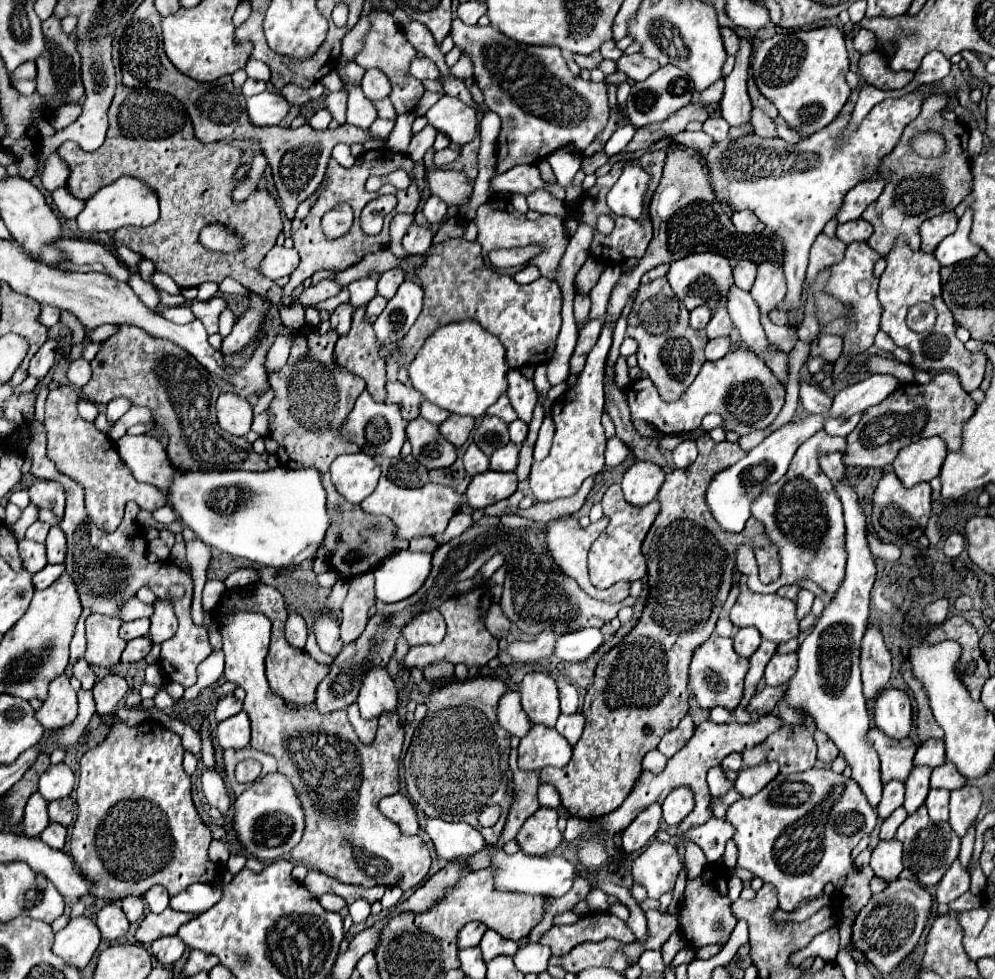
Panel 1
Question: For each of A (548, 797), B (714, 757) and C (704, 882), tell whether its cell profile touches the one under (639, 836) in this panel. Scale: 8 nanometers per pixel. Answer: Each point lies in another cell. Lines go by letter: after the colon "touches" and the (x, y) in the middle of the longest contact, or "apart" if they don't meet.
A: apart
B: touches (638, 815)
C: apart

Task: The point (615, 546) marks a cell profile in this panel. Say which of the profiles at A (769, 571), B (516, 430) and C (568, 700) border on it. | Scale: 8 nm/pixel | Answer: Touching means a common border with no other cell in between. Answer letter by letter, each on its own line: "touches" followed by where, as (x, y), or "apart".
A: touches (646, 535)
B: apart
C: apart

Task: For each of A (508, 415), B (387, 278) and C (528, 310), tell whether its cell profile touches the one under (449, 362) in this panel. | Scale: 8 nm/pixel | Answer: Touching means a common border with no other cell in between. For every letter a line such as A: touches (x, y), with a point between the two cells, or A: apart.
A: touches (493, 402)
B: apart
C: touches (459, 322)

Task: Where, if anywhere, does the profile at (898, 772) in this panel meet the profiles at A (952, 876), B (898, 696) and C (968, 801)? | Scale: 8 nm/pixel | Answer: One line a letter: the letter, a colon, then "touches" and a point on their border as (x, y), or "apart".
A: apart
B: touches (890, 736)
C: apart

